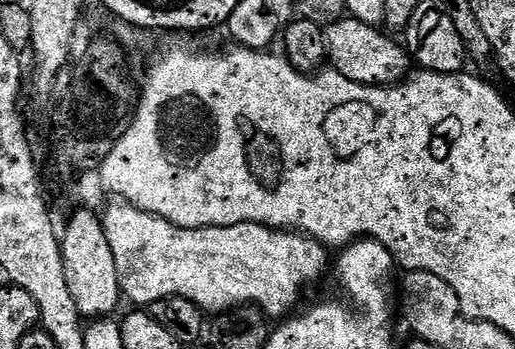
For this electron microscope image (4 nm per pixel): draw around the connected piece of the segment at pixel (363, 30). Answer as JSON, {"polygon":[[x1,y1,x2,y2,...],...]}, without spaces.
{"polygon":[[347,16,341,18,336,24,325,27,325,32,326,53,329,65,336,72,340,72,340,76,344,76,356,84,364,84,365,86,396,86,399,82,405,82,411,73,412,59,409,50,406,49,399,39,397,42,394,39,397,37,391,36,385,29,369,26,360,20]]}

